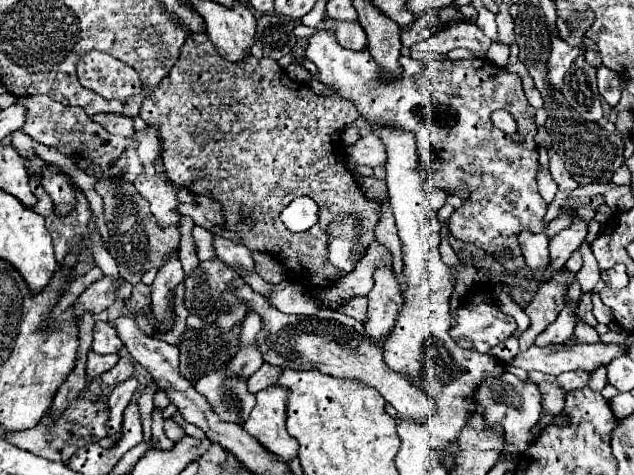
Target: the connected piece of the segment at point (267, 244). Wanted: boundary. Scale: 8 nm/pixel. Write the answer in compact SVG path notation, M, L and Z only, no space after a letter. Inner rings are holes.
M192 33L170 75L144 99L140 117L148 125L156 125L162 133L164 167L170 181L186 187L194 195L210 195L220 201L226 227L238 233L250 251L262 251L276 257L286 271L286 279L300 283L306 291L336 285L344 277L326 263L330 243L326 227L330 227L338 215L346 213L362 219L362 231L358 231L362 247L370 247L376 241L374 227L378 223L380 203L370 203L352 179L346 169L342 143L344 127L358 119L356 107L338 95L322 97L306 83L292 81L274 59L256 59L250 55L242 63L226 63L204 33ZM302 195L308 195L318 203L320 219L308 231L294 233L282 225L280 213Z

